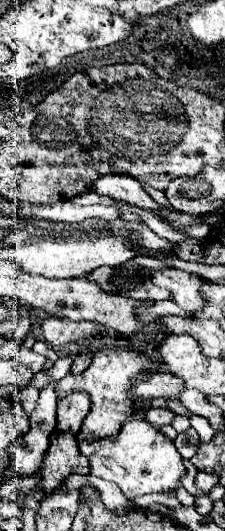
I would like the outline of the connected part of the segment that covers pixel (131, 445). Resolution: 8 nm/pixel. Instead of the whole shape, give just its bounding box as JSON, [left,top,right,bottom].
[79,419,185,499]

